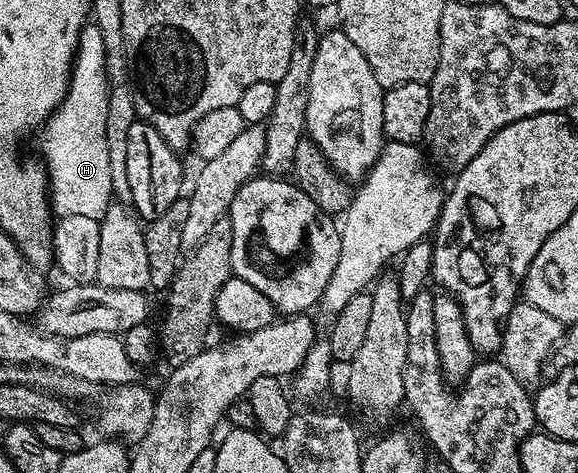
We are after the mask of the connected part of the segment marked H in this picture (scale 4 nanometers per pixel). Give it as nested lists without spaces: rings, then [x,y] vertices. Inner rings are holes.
[[[91,21],[79,34],[67,95],[38,132],[38,154],[47,168],[49,198],[56,216],[77,214],[100,220],[113,202],[109,145],[105,141],[105,121],[109,117],[107,88],[105,41],[101,41],[101,29]]]

